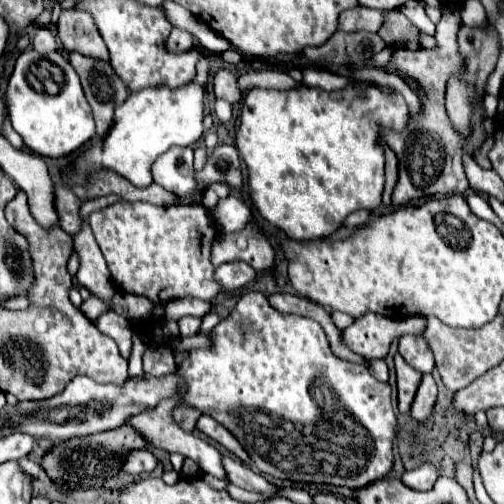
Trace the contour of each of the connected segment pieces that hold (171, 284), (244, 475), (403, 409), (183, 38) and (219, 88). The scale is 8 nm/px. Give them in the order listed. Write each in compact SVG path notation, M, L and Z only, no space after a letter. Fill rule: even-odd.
M120 201L102 211L92 213L88 217L88 223L94 231L94 237L98 237L98 245L104 253L116 289L122 293L132 293L150 299L154 303L154 309L150 313L152 319L162 319L166 313L166 303L174 299L198 297L202 301L212 301L222 291L222 285L214 279L216 267L210 261L210 249L220 233L218 227L214 225L214 219L210 217L210 211L204 205L156 207L142 201L140 203Z
M224 455L222 465L224 465L228 481L236 487L242 487L246 491L256 491L256 493L274 493L274 491L278 491L278 487L274 483L266 481L262 475L254 473L248 465L244 465L238 459L232 459L232 457Z
M396 355L394 363L396 363L396 375L398 375L398 409L402 415L408 415L416 389L422 381L422 375L420 371L412 371L412 367L408 367L408 363L400 359L400 355Z
M172 29L172 33L168 35L168 39L164 41L164 47L170 51L170 53L184 53L192 47L192 41L194 37L188 33L188 31L182 31L182 29Z
M222 69L214 77L214 93L216 97L222 97L230 103L236 103L242 99L242 91L238 87L238 75L234 75L228 69Z

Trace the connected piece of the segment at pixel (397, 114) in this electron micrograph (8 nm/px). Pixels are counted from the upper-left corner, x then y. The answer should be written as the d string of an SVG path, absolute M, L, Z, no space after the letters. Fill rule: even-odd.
M298 87L292 91L252 89L244 97L240 127L236 131L236 147L248 169L246 191L248 199L235 196L221 198L216 205L216 223L222 233L240 231L250 221L250 207L264 221L272 223L290 239L322 239L330 237L344 219L358 209L376 209L382 203L384 189L384 151L378 143L380 127L402 131L408 121L408 107L400 93L386 95L374 87L356 91L352 101L352 87L326 93L314 87Z

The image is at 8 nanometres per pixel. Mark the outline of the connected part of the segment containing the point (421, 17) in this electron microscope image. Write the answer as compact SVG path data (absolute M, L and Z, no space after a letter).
M412 1L412 3L406 3L402 9L400 9L422 33L434 37L434 31L436 31L436 25L432 25L432 21L426 17L424 13L424 7L418 3L418 1Z

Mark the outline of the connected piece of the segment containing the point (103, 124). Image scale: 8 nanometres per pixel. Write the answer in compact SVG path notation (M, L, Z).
M72 51L70 65L78 73L84 95L94 111L96 137L102 139L108 133L108 129L112 127L116 105L122 105L128 99L130 89L118 77L118 73L112 69L112 65L108 61L92 59L92 57Z

